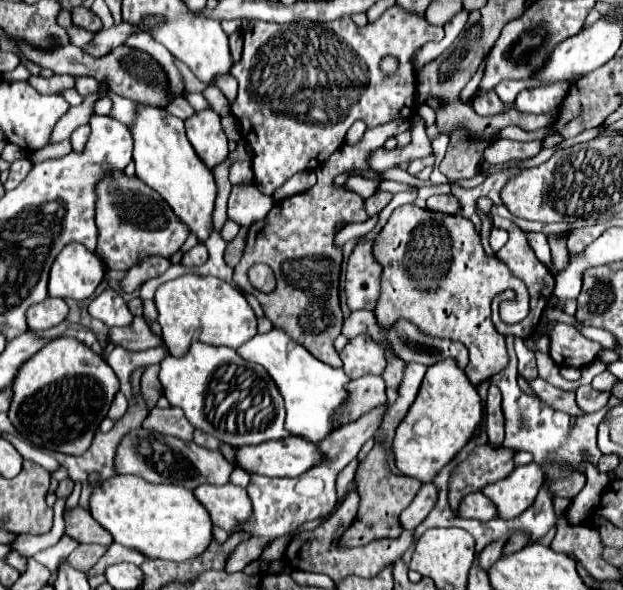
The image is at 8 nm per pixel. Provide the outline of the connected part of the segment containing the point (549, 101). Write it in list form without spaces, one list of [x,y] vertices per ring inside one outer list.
[[[554,82],[550,86],[536,86],[530,90],[522,90],[514,100],[514,108],[520,112],[542,114],[552,110],[562,102],[572,82]]]

